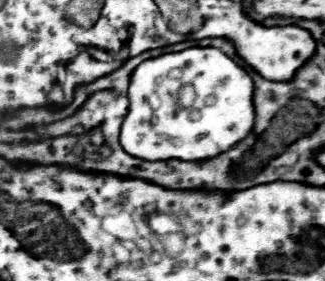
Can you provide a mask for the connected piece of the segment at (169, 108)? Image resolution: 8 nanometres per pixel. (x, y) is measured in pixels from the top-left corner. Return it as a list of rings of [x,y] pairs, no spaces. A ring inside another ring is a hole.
[[[189,47],[179,53],[165,53],[143,61],[133,71],[129,85],[129,101],[129,113],[121,125],[121,147],[133,157],[153,157],[163,161],[169,161],[171,157],[179,161],[207,161],[227,151],[233,143],[245,139],[251,133],[255,121],[253,79],[243,67],[239,67],[233,59],[229,59],[223,51],[215,47]],[[183,83],[191,83],[195,87],[197,99],[193,107],[177,111],[175,91]]]

